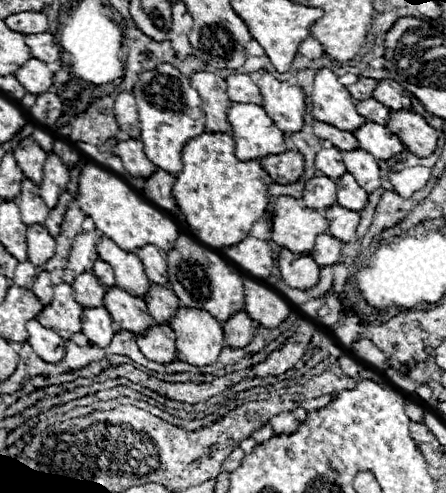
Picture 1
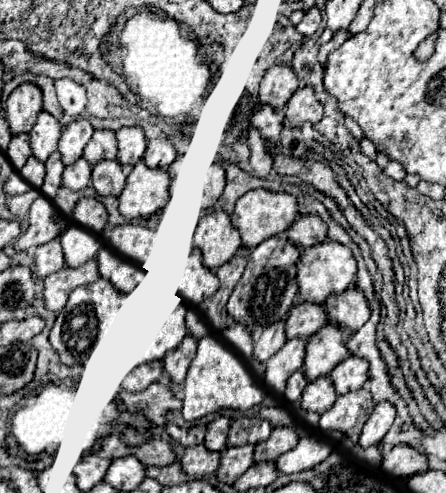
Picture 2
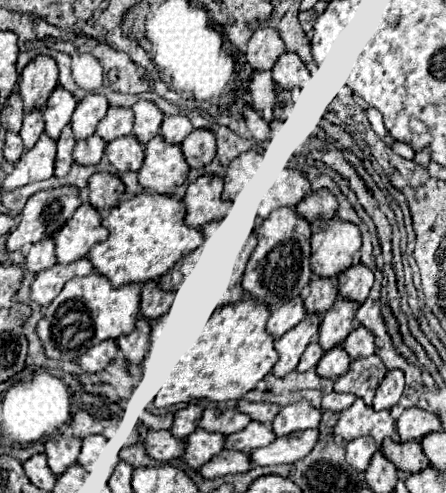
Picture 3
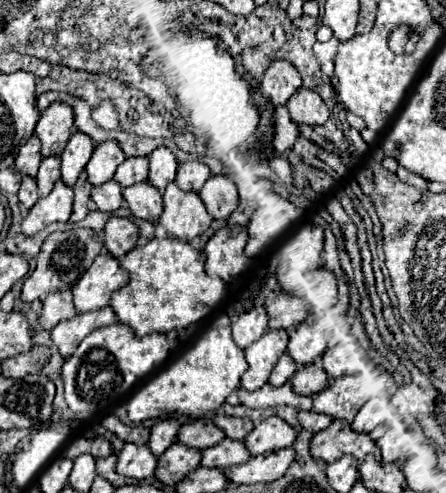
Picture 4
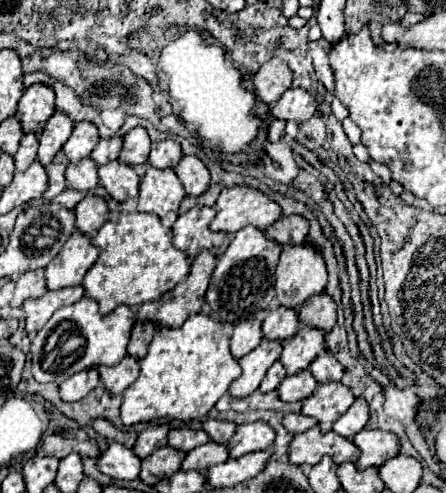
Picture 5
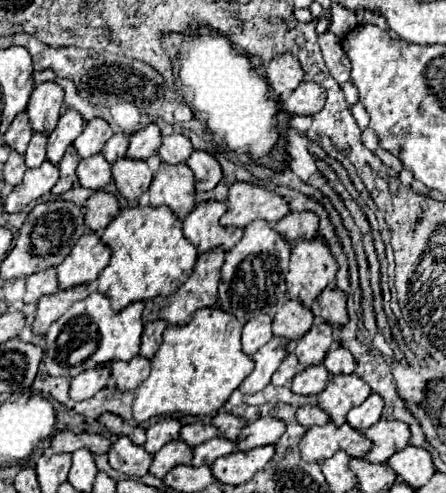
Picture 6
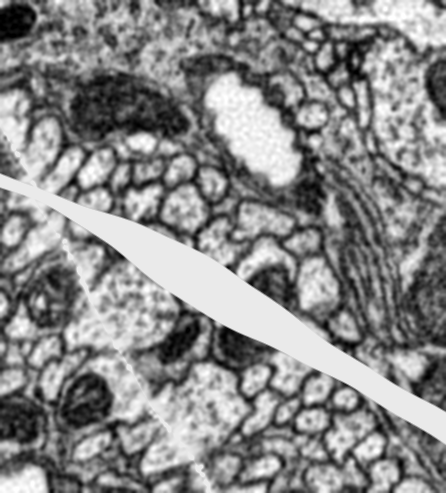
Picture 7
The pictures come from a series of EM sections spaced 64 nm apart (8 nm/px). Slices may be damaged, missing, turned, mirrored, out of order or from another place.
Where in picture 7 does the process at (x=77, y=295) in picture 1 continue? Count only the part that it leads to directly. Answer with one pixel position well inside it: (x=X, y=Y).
(x=313, y=421)

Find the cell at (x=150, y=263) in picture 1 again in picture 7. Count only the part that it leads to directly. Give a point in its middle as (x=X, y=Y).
(x=256, y=376)

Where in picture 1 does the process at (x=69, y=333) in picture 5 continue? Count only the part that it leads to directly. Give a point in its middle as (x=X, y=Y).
(x=171, y=113)

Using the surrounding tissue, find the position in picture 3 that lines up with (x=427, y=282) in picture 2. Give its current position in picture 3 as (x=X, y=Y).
(x=429, y=249)

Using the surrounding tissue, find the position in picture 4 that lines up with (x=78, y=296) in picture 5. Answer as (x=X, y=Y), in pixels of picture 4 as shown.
(x=107, y=324)

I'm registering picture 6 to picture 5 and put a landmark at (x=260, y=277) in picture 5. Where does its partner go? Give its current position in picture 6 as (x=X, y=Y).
(x=274, y=267)

